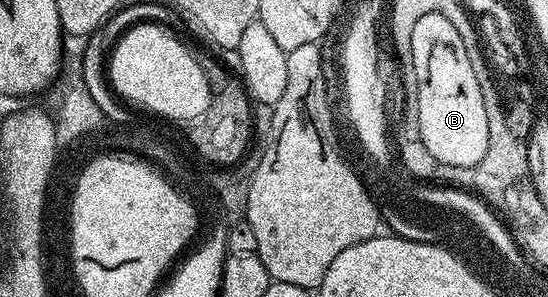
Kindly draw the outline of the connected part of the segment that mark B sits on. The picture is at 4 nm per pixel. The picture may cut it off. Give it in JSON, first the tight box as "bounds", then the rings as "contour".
{"bounds":[412,16,489,166],"contour":[[[426,16],[417,24],[413,33],[412,53],[415,62],[416,77],[420,81],[419,120],[416,132],[423,138],[423,146],[439,162],[447,166],[475,166],[483,162],[483,154],[487,154],[489,145],[489,119],[483,106],[483,90],[479,78],[475,78],[475,70],[471,66],[471,58],[467,58],[467,50],[462,48],[461,40],[451,29],[450,24],[441,16]]]}

